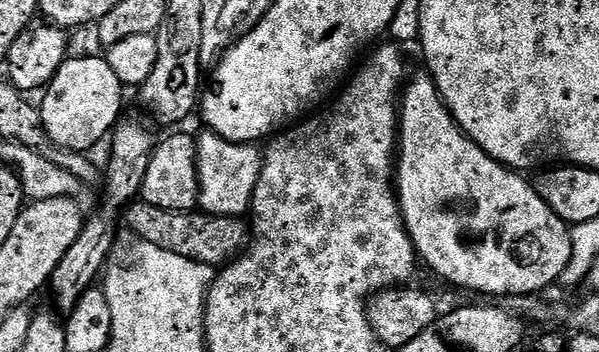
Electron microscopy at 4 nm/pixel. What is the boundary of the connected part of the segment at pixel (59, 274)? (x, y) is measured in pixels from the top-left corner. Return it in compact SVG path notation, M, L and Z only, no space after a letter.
M133 117L130 121L124 121L125 120L122 120L111 133L113 150L109 153L109 170L106 168L103 173L103 185L104 189L106 188L105 197L103 193L103 207L105 203L105 210L103 210L94 221L93 218L86 220L85 230L81 232L79 239L75 239L75 243L71 243L69 254L59 263L59 267L55 267L55 271L51 275L47 286L48 292L53 292L53 301L58 305L56 308L65 315L72 313L86 289L94 288L96 281L93 280L95 280L96 277L98 280L98 278L102 276L109 259L109 252L112 251L115 236L119 229L119 218L122 216L125 206L140 194L141 188L143 187L143 179L147 179L147 167L151 167L153 152L157 150L159 144L158 138L153 138L152 131L149 130L139 118Z

